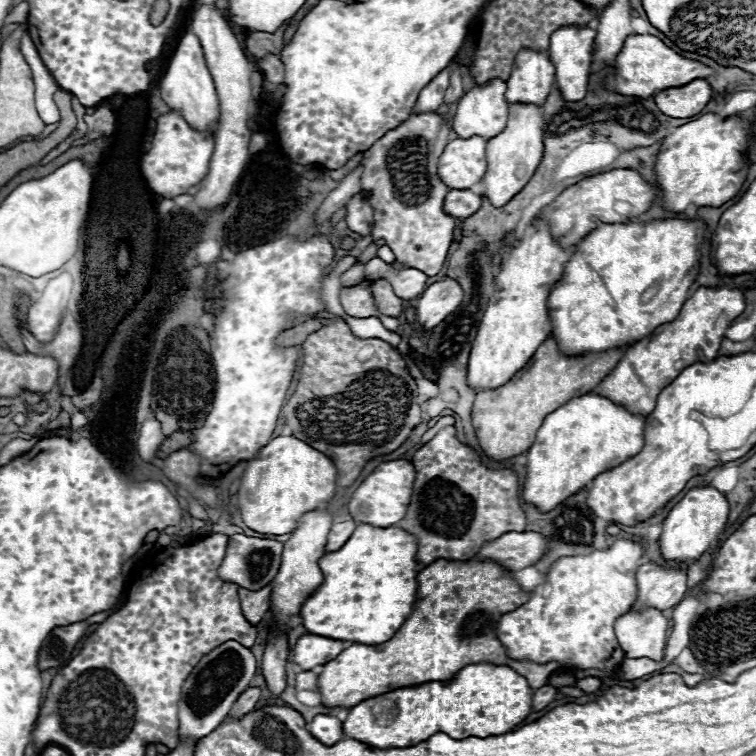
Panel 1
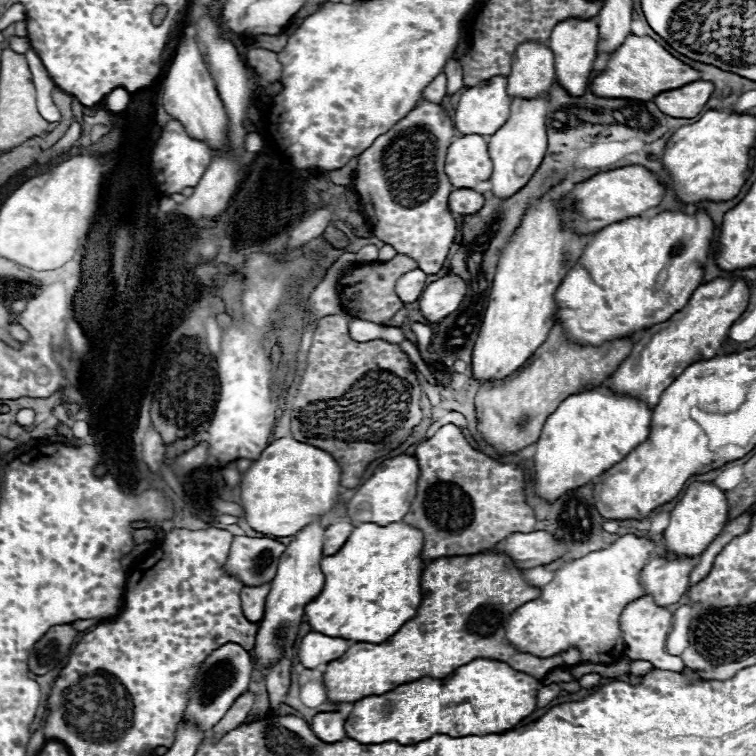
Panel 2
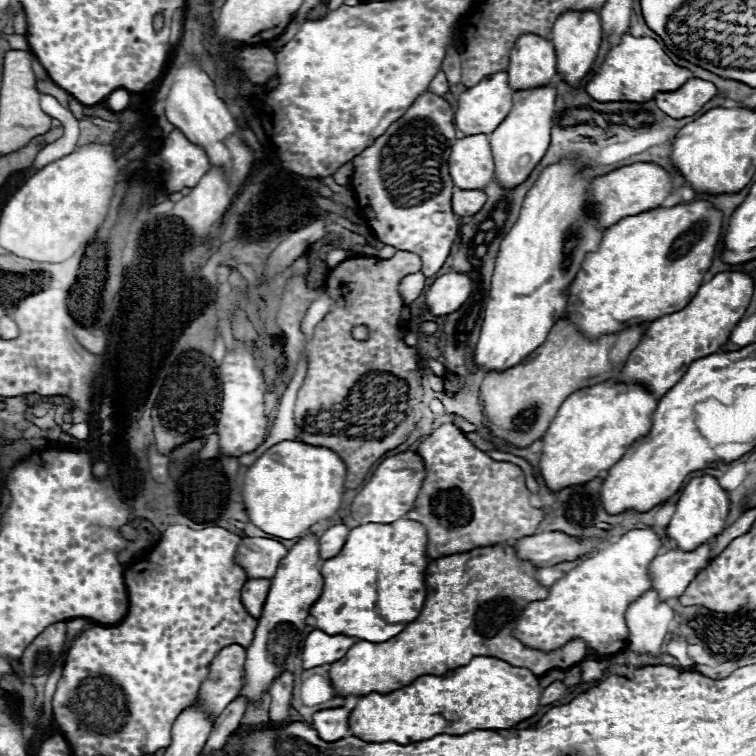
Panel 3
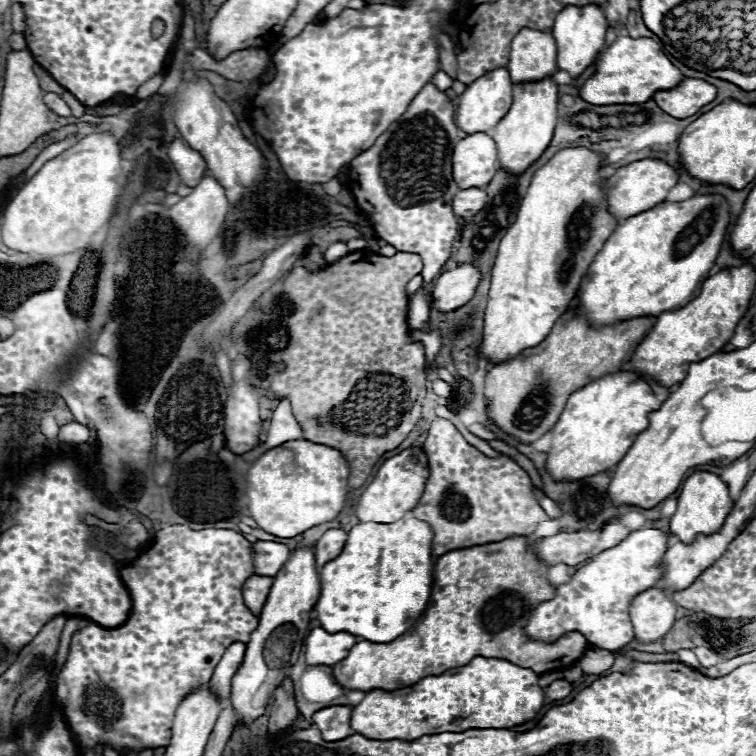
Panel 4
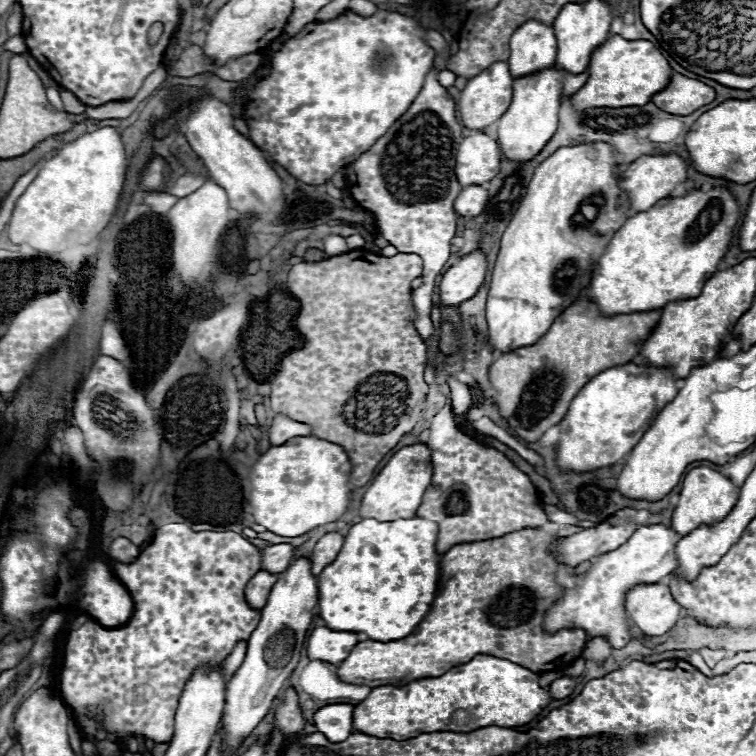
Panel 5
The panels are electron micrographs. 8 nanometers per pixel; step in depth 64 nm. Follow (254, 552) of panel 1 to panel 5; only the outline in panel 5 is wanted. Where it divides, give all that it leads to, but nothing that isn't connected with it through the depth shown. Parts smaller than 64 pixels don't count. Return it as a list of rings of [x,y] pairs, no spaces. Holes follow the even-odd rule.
[[[270,544],[266,548],[260,548],[260,556],[262,556],[262,570],[270,570],[270,574],[278,574],[294,558],[294,546]]]

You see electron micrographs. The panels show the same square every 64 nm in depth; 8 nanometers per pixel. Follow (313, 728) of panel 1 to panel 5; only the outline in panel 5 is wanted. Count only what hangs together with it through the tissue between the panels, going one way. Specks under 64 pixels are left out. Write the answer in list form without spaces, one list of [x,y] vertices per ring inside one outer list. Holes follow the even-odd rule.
[[[352,704],[324,706],[314,714],[314,726],[330,742],[342,742],[354,732],[354,728],[352,728],[352,710],[354,710]]]

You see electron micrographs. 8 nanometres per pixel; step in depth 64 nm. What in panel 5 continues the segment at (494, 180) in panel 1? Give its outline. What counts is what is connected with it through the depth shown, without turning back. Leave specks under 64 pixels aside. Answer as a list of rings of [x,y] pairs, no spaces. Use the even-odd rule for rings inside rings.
[[[548,68],[538,74],[530,74],[514,80],[512,104],[506,110],[506,114],[498,120],[498,146],[506,160],[528,162],[554,136],[558,126],[558,106],[562,96],[560,74],[562,70]]]

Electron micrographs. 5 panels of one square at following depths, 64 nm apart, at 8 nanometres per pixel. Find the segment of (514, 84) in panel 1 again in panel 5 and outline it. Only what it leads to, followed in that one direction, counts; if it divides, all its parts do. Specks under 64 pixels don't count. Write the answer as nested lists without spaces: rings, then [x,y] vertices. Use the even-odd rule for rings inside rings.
[[[536,20],[524,22],[510,38],[510,74],[514,78],[530,76],[552,68],[556,62],[556,36],[550,26]]]

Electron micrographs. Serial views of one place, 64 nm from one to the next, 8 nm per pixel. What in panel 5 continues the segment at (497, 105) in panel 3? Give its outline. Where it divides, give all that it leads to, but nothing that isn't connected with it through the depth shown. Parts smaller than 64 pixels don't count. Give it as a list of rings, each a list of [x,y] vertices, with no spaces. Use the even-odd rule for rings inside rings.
[[[496,62],[490,68],[486,68],[484,72],[480,72],[478,76],[474,76],[472,80],[468,80],[466,88],[460,94],[458,100],[458,112],[462,118],[464,128],[468,130],[484,130],[486,126],[494,124],[510,106],[512,102],[512,76],[508,70],[506,62]]]

